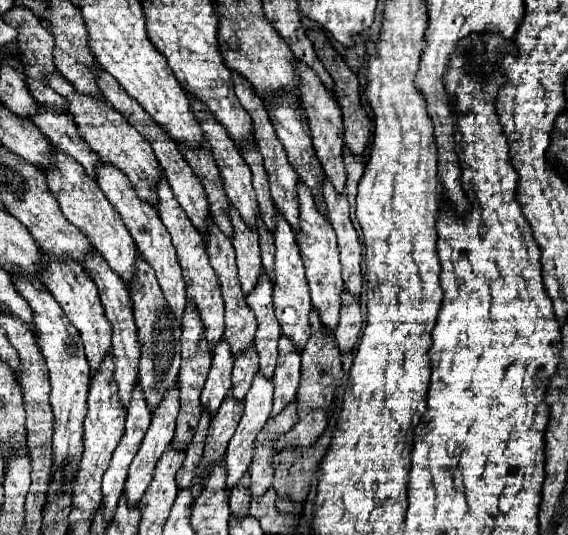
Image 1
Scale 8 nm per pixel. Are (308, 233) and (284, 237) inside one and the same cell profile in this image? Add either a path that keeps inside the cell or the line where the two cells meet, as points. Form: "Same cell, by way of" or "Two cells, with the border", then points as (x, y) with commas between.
Two cells, with the border (296, 234), (297, 245), (299, 246), (300, 254), (306, 269), (306, 278), (309, 284), (312, 306), (314, 308)

